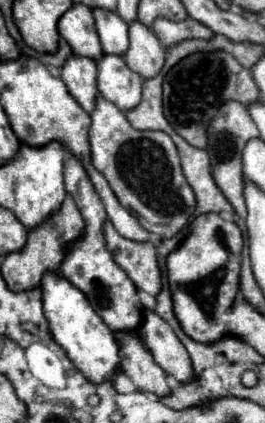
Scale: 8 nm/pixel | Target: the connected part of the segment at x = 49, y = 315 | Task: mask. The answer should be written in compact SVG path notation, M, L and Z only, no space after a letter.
M44 273L40 291L42 291L44 315L48 319L50 333L54 341L66 351L68 359L76 365L76 369L82 371L84 377L94 383L112 379L114 369L118 367L118 361L120 361L118 345L112 331L102 323L102 319L96 315L96 311L88 303L86 295L80 289L76 289L68 279L60 277L58 273Z

